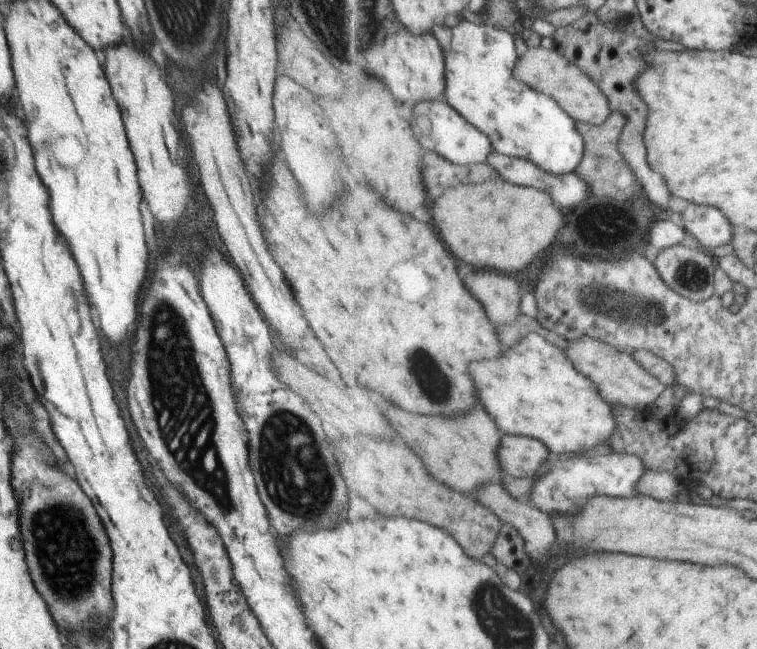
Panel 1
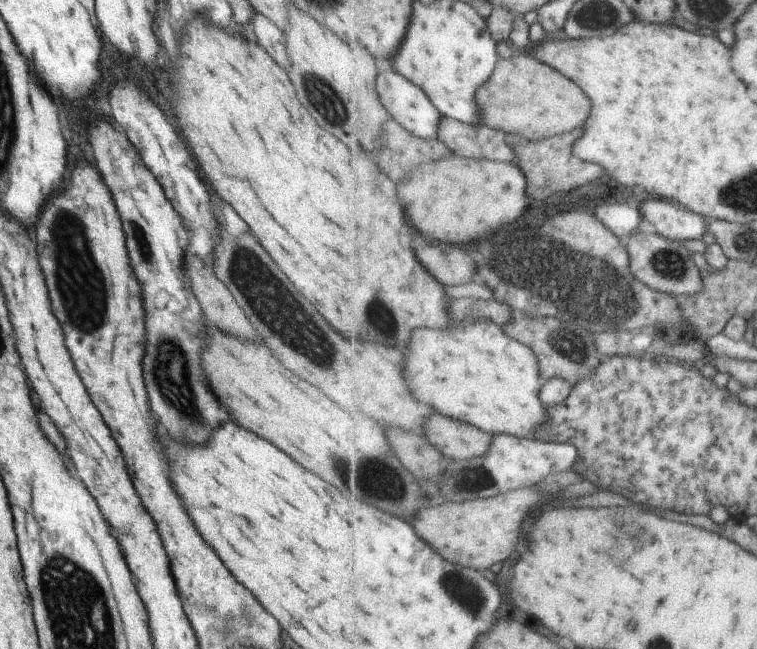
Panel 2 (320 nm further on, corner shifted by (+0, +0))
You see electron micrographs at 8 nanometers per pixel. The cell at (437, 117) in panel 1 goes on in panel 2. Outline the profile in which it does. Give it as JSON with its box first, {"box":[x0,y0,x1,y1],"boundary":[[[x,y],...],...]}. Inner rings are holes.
{"box":[377,58,445,140],"boundary":[[[381,58],[381,78],[377,78],[377,90],[381,90],[381,102],[389,114],[403,124],[407,130],[423,140],[427,138],[438,139],[441,125],[445,116],[441,114],[436,104],[432,102],[427,94],[415,82],[405,78],[403,74],[393,70],[393,64]]]}

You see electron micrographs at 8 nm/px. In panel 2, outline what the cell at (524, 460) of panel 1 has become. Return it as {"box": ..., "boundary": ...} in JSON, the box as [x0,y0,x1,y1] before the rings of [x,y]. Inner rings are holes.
{"box":[420,413,496,460],"boundary":[[[440,413],[433,414],[433,418],[425,422],[425,430],[420,436],[453,460],[481,458],[496,444],[496,436],[488,431]]]}

